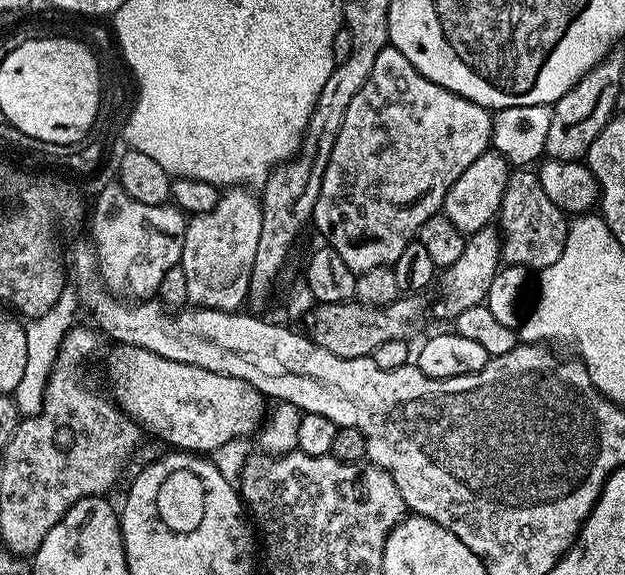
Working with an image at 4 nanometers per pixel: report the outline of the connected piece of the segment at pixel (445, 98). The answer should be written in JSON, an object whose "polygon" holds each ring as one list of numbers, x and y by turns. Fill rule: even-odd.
{"polygon":[[389,43,379,53,378,59,374,59,370,79,362,83,362,91,358,91,358,95,354,95,354,100,350,102,350,107,346,107,346,119,342,119,342,131,338,131,338,139,334,139,334,151,330,151,330,159,326,163,326,175,322,175,322,187,314,203,311,224,316,225,317,231,324,236,323,240,327,245,338,251,338,256,344,260,346,267,350,267,352,273,359,275,370,271,370,267,395,265,398,255,406,251,410,242,417,240,422,223,426,223,426,219,437,216,443,210,446,191,450,191,454,179,458,179,458,175,462,175,462,171,466,171,466,167,470,167,474,159,489,152,492,143,492,119,493,114,478,103,452,93,446,87,438,87,438,83,430,83,430,79,423,77,414,67,414,63,410,63,410,59,402,55,402,51,398,51]]}

